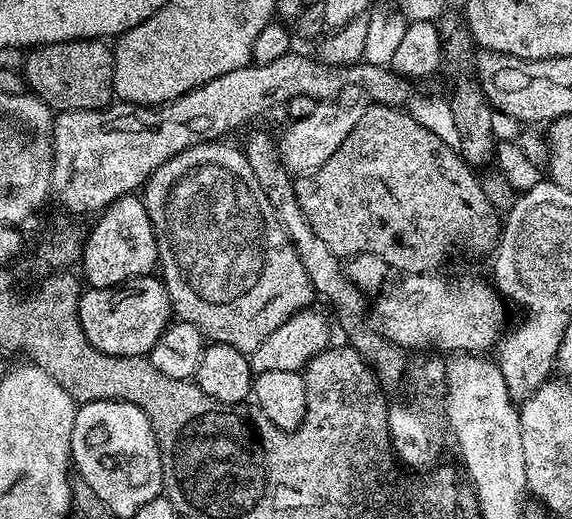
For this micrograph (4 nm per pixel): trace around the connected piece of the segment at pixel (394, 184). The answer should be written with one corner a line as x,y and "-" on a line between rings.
373,104
369,108
366,107
361,113
355,130
351,130
351,134
347,134
343,146
339,146
339,150
335,150
335,154
331,154
331,158
327,158
327,162
323,162
323,166
319,166
319,170
298,175
292,181
291,187
299,202
299,210
303,210
311,230
315,234
319,234
319,238
323,238
323,242
327,242
327,250
331,250
339,258
350,258
359,255
360,252
377,254
393,270
400,271
401,274
432,273
434,270
440,269
440,264
448,258
453,244
465,252
470,252
473,256
483,255
488,248
490,251
500,237
503,220
500,215
497,217
497,212
493,209
488,194
481,189
481,184
477,181
476,174
473,173
476,171
465,163
465,159
458,149
447,146
439,138
435,138
435,134
424,128
408,111
401,111
405,110
387,104

